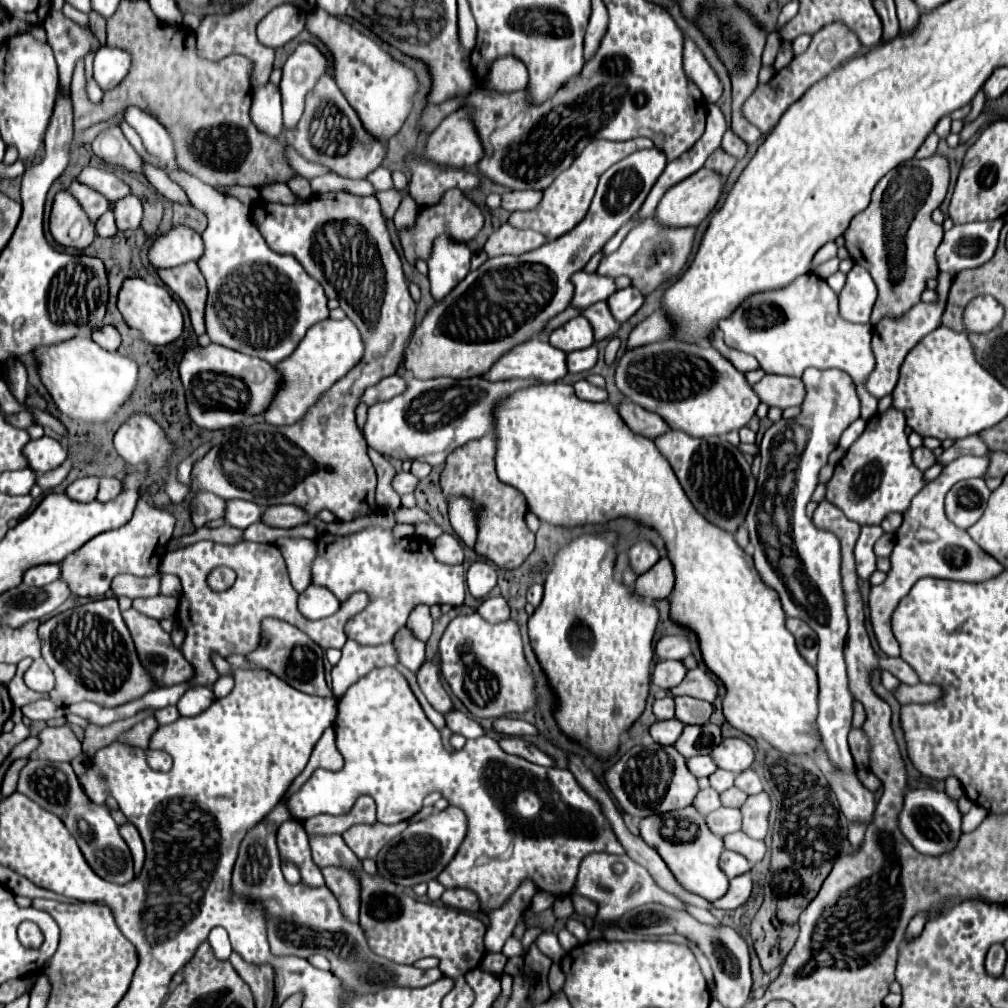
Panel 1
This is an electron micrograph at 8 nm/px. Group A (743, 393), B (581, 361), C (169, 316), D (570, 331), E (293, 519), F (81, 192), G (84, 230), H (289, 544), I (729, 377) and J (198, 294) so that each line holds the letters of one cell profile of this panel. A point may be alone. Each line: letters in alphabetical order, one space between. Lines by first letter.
A I
B
C
D
E
F
G
H
J

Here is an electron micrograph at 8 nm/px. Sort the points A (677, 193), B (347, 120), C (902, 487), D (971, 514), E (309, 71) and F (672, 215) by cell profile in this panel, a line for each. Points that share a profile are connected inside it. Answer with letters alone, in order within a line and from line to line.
A F
B
C
D
E

